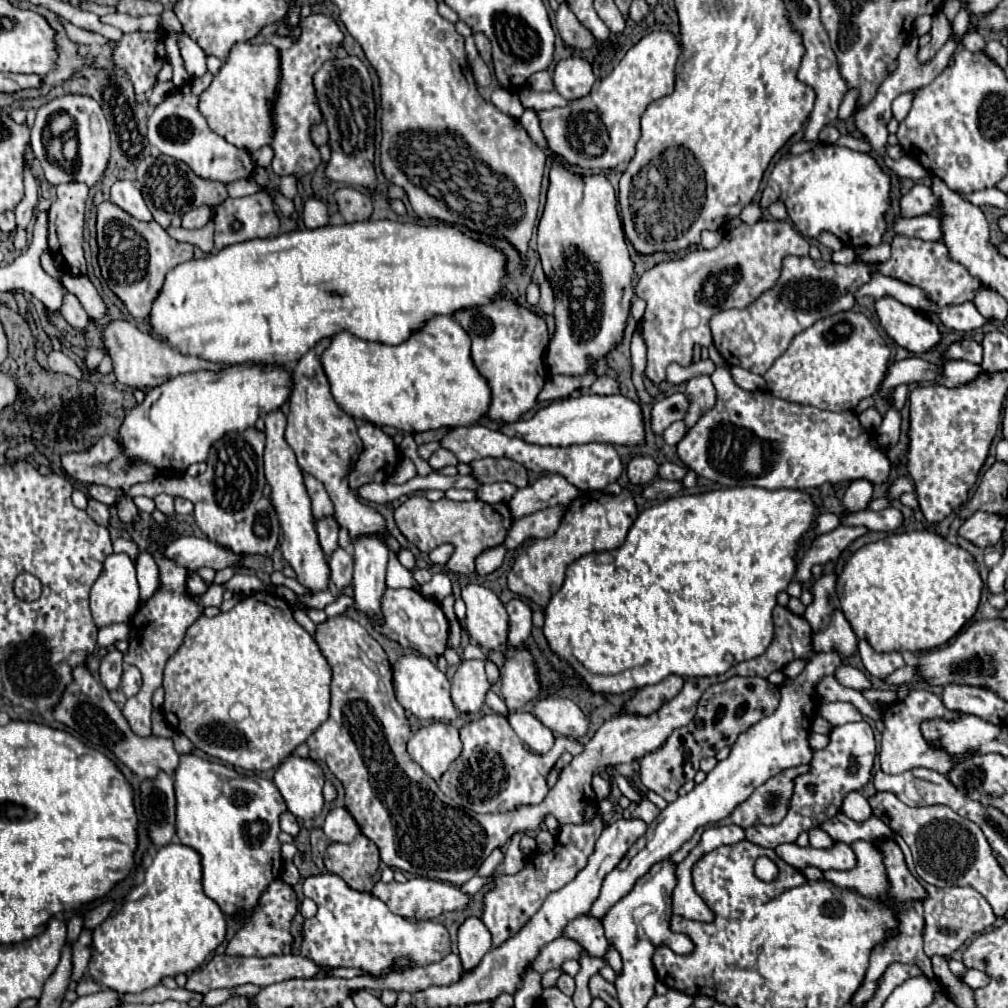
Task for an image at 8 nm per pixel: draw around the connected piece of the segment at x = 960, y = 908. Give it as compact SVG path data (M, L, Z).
M894 833L894 840L904 854L908 869L924 886L926 893L928 893L926 901L922 901L925 918L923 933L924 953L926 953L928 957L940 955L940 957L946 957L946 959L948 959L952 953L958 950L958 947L960 947L964 941L972 939L976 933L982 933L984 929L988 929L988 927L994 925L996 915L994 915L994 911L990 909L988 901L986 901L978 891L974 891L972 887L946 887L946 889L940 889L940 887L934 887L934 885L922 881L915 872L914 860L908 845L897 833Z

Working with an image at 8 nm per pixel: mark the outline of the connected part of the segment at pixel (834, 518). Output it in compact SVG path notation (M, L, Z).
M822 513L822 515L818 517L818 525L804 537L804 541L810 541L810 539L814 539L814 537L820 535L820 533L828 533L828 531L836 529L840 523L842 523L842 515L836 515L836 513Z

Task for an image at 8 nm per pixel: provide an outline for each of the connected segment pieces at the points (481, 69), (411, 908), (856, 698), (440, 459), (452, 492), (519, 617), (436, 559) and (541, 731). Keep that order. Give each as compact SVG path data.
M466 37L466 53L468 53L466 59L468 59L470 67L472 67L472 75L474 75L476 83L478 85L488 85L490 83L488 79L492 79L492 73L490 73L488 65L480 59L480 55L476 51L476 45L474 45L474 37Z
M414 877L408 879L406 883L376 881L372 895L382 899L392 913L402 915L406 919L434 919L446 911L456 911L456 909L462 909L470 903L470 895L464 895L456 885L428 879L428 877Z
M826 676L818 683L818 701L820 703L832 703L832 701L848 701L852 703L864 717L870 717L878 721L882 717L880 709L876 709L872 703L868 703L860 691L842 687L834 676Z
M438 449L430 459L428 463L432 465L432 469L440 469L440 467L446 467L446 465L458 465L458 459L454 457L454 453L450 453L448 449Z
M448 489L446 497L452 501L472 501L472 499L476 499L476 493L468 491L468 489Z
M510 599L506 603L508 617L510 617L510 633L508 641L512 645L520 645L532 631L532 609L522 599Z
M450 543L440 545L438 549L434 549L434 551L430 553L430 561L432 561L432 563L438 563L438 565L444 565L444 563L450 559L452 553L454 553L454 545L450 545Z
M528 711L510 713L508 721L522 739L522 743L528 745L528 749L532 749L534 753L548 753L552 749L554 733L546 729L546 725L542 725L542 721L538 721L532 713Z

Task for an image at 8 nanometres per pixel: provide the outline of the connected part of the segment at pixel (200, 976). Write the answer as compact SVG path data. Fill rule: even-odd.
M214 955L206 965L188 975L186 989L208 993L212 989L236 987L244 983L254 983L258 987L266 987L272 983L280 983L286 979L308 979L320 973L318 965L300 955L270 955L270 957L232 957L232 955Z

